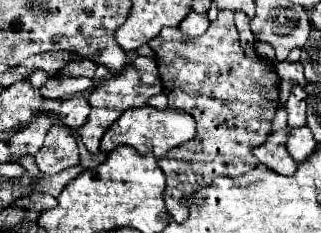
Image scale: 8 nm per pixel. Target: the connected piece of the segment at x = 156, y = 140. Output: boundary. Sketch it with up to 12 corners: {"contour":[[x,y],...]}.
{"contour":[[126,110],[102,136],[158,160],[196,136],[184,110]]}

